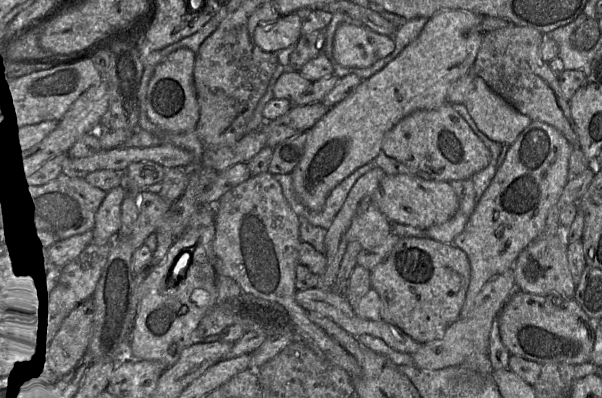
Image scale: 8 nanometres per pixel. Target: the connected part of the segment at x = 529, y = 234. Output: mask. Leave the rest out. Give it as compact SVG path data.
M532 121L509 146L505 158L453 244L468 256L470 283L460 318L472 311L475 299L493 277L513 269L519 254L542 234L551 207L568 181L571 144L553 126Z

